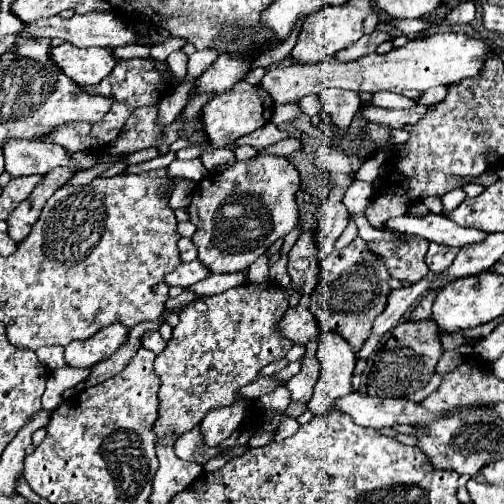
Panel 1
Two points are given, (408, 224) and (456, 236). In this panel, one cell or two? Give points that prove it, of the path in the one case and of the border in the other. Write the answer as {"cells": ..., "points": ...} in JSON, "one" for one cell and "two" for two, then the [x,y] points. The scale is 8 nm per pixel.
{"cells":"one","points":[[446,234]]}

